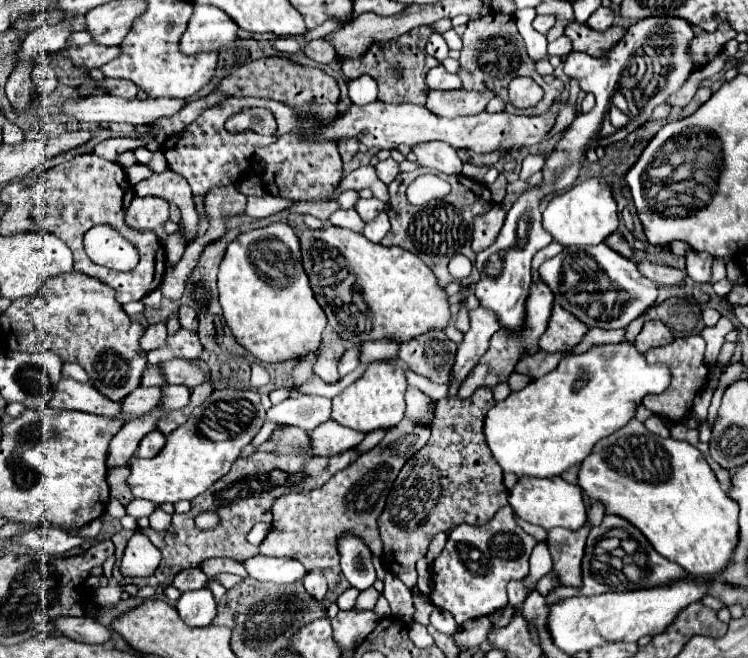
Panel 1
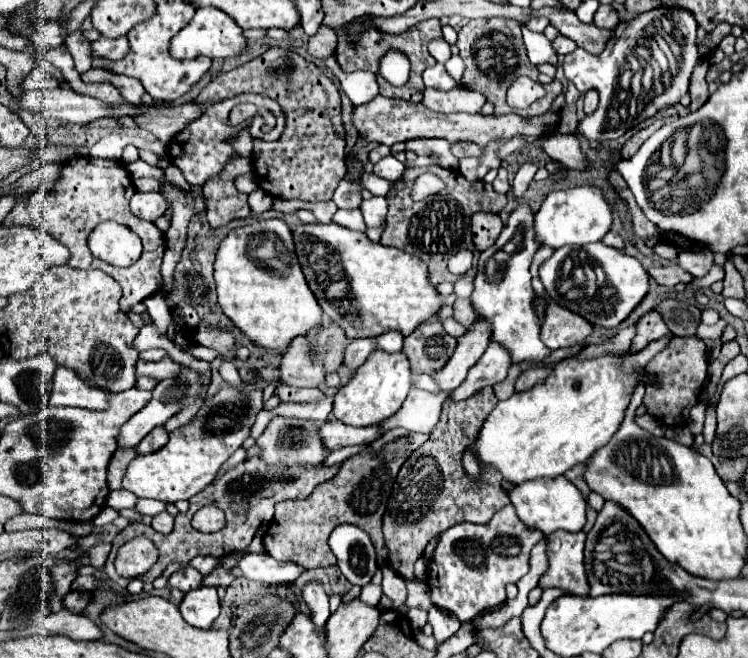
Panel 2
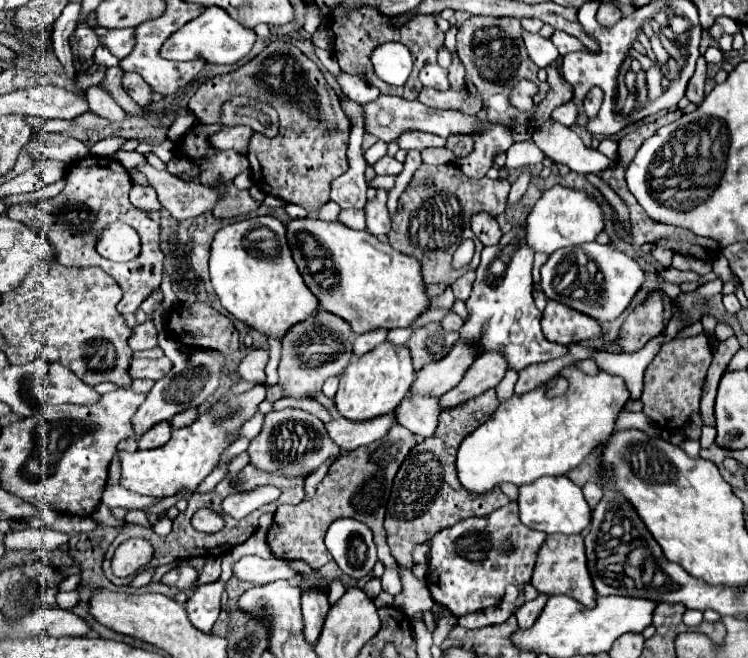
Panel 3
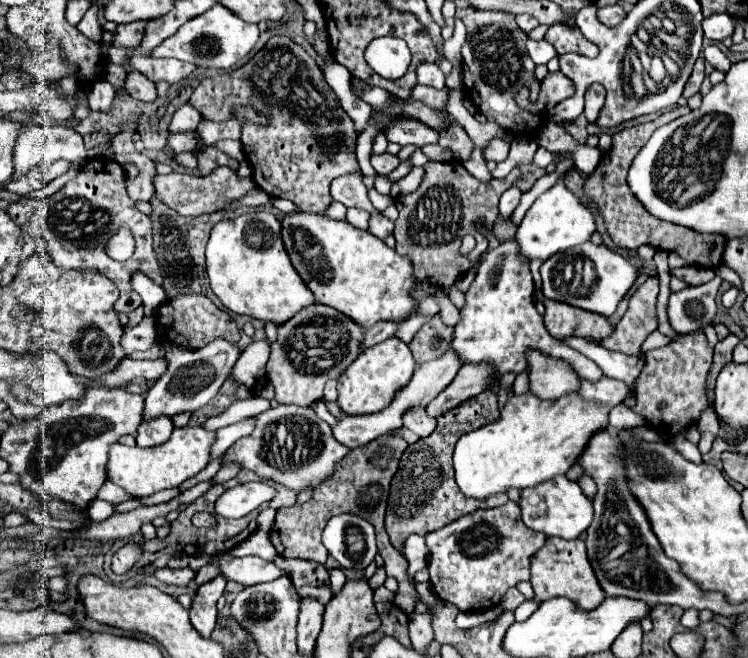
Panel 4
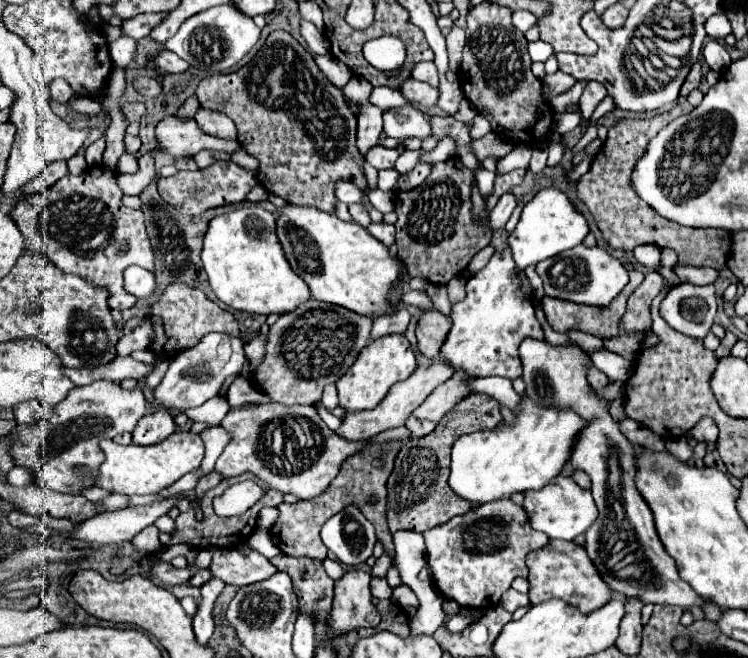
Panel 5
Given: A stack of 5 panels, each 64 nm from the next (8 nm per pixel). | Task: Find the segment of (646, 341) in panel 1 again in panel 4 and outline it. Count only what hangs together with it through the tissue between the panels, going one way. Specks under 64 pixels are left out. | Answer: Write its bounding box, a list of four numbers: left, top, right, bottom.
[600,278,658,354]

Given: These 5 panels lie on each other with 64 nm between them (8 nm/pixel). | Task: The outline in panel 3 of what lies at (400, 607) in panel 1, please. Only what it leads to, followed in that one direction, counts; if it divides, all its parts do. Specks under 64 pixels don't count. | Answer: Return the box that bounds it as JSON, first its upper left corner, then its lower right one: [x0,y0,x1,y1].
[382,568,402,596]

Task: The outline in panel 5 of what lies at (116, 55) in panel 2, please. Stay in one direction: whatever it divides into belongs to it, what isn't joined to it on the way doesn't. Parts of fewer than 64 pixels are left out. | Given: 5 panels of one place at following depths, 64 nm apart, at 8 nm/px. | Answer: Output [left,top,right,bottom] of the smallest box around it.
[122,14,166,40]

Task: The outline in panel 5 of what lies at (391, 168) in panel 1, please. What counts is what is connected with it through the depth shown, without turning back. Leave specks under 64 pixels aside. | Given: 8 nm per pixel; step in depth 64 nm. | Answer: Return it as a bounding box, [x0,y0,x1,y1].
[366,146,398,170]

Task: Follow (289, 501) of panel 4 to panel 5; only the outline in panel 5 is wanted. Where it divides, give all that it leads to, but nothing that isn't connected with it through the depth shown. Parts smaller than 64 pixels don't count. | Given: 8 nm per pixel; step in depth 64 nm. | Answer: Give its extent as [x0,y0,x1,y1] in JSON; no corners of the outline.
[168,472,284,550]

